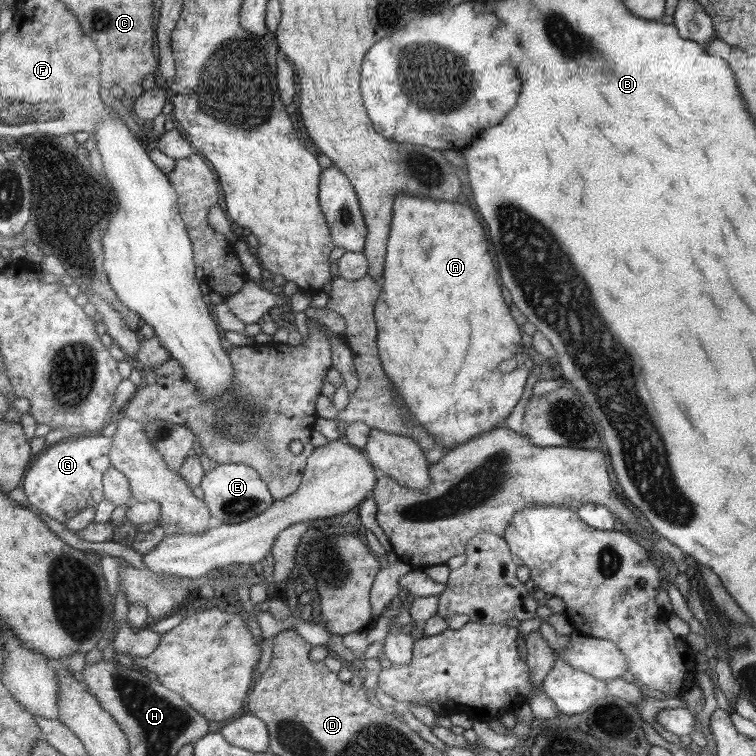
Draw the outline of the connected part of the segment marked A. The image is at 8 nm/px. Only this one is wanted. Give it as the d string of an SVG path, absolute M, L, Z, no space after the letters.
M397 193L392 204L392 224L391 232L388 234L387 252L384 254L384 276L380 282L381 292L373 312L373 319L376 325L376 345L381 368L387 379L391 381L391 393L395 393L393 399L401 405L403 409L403 420L415 421L417 425L423 427L437 444L441 447L453 448L457 443L468 441L471 437L485 433L495 427L501 427L509 412L513 410L517 398L523 392L525 378L530 374L533 362L527 348L521 346L521 336L517 324L511 320L507 304L501 300L501 288L497 284L497 272L493 270L491 256L487 254L487 240L481 224L473 216L473 212L467 206L461 204L451 204L451 202L437 202L421 196L411 194Z

